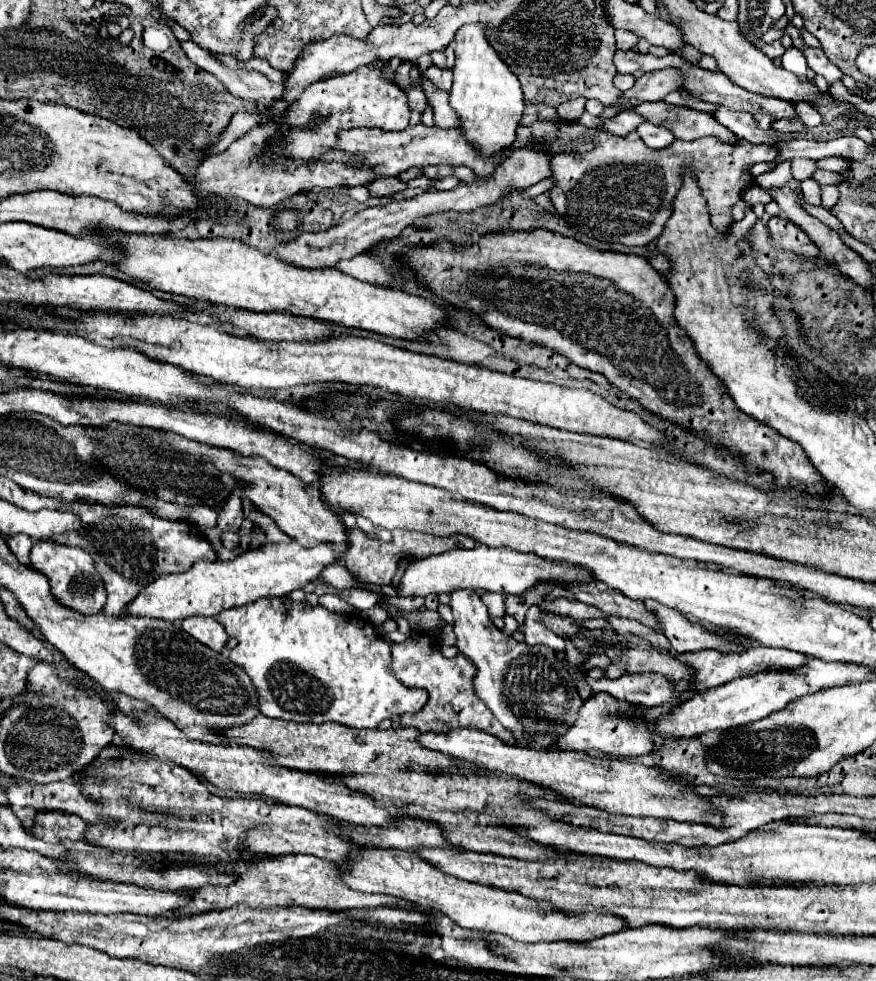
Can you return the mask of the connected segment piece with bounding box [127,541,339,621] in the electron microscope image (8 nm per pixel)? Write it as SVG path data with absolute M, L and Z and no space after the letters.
M297 541L265 543L239 553L233 561L197 561L185 573L161 575L127 605L127 615L163 621L181 621L195 613L217 617L223 609L241 607L263 597L285 597L295 589L303 589L309 581L321 577L325 567L335 563L339 559L331 543L317 543L311 549L301 547Z

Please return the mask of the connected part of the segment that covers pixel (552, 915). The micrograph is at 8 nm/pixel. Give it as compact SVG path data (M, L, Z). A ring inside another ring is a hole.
M367 849L359 863L343 865L347 869L345 881L351 889L361 893L385 893L413 901L425 909L445 913L459 927L483 933L503 933L521 943L553 943L553 941L589 941L623 929L623 923L601 911L559 911L551 903L539 903L517 893L501 891L487 885L469 883L453 875L445 875L431 863L423 861L411 851L383 851Z

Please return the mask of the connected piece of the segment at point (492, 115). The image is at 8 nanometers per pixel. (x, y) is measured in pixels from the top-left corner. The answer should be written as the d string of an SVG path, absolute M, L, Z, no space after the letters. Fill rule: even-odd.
M487 23L463 25L455 35L455 67L449 105L461 117L461 127L481 155L505 151L513 139L519 119L525 109L523 93L517 75L501 61L497 51L487 41Z

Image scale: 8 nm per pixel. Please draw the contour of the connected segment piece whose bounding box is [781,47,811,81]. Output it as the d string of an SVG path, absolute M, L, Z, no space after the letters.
M795 47L787 49L787 51L783 53L781 61L783 61L783 69L795 73L801 81L811 81L811 79L807 77L807 71L809 71L807 59L805 59L805 55L803 55L799 49L795 49Z

